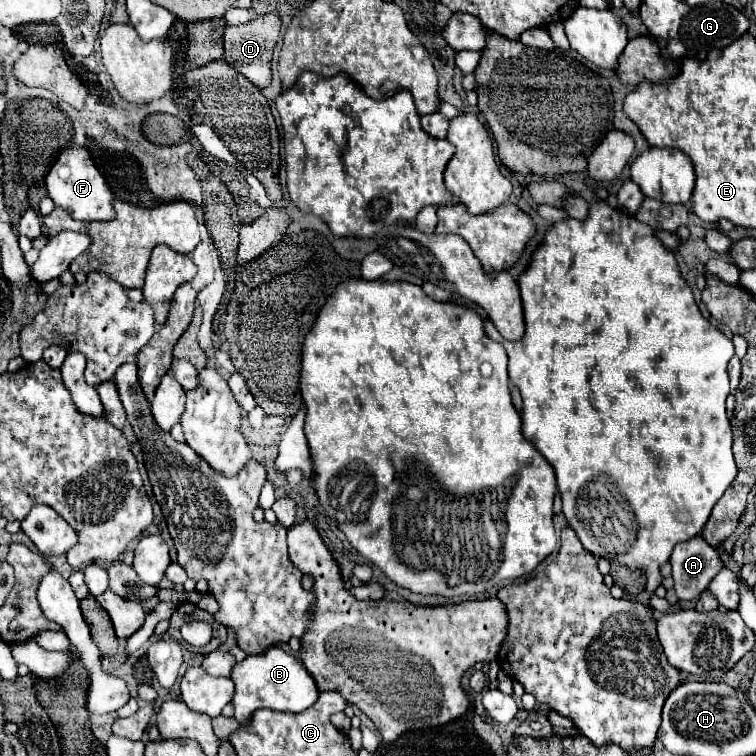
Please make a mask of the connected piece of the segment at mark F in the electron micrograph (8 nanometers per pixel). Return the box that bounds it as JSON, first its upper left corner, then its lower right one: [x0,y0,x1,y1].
[45,144,115,222]

